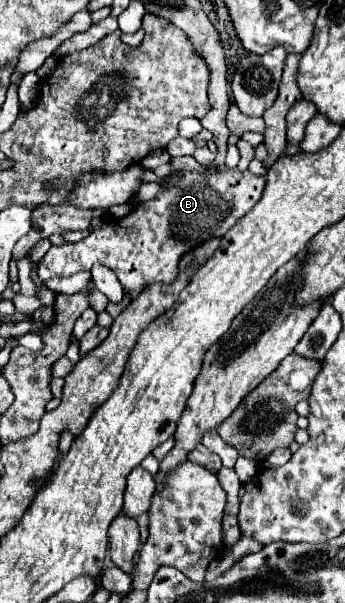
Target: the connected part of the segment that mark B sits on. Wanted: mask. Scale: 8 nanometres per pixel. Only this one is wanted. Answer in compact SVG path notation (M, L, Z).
M220 166L220 174L184 172L176 186L160 190L154 200L140 202L128 216L116 222L104 218L104 224L92 228L92 232L76 244L52 246L38 264L38 276L46 282L54 276L62 278L92 270L92 264L100 262L114 270L124 290L136 298L138 292L154 280L172 282L178 274L178 260L182 254L204 240L224 236L250 208L254 208L262 198L264 186L264 176L228 166Z

